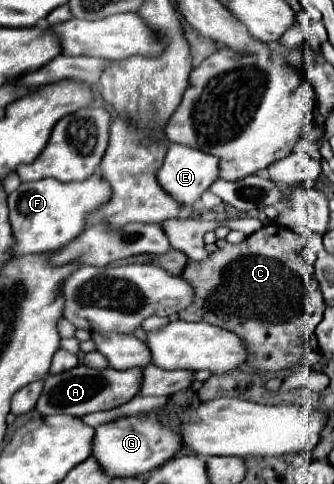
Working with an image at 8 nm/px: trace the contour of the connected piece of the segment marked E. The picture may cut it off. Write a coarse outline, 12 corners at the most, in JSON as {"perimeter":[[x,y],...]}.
{"perimeter":[[170,145],[156,173],[182,207],[200,197],[218,179],[218,159]]}

